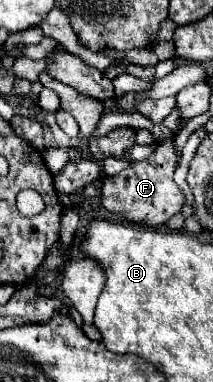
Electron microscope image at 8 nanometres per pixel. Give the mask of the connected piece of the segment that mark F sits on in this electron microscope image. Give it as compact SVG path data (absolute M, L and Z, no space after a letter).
M161 142L151 158L143 162L133 162L119 174L103 178L103 186L101 186L103 208L141 226L161 226L171 216L179 214L185 204L185 198L181 188L173 182L173 172L179 158L173 146L175 146L173 142Z

